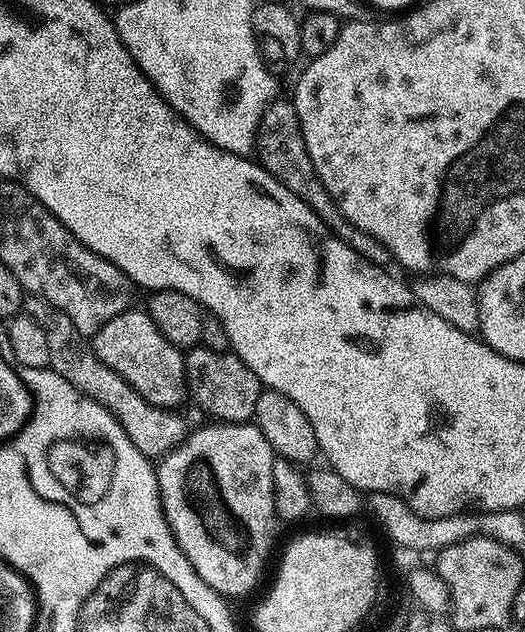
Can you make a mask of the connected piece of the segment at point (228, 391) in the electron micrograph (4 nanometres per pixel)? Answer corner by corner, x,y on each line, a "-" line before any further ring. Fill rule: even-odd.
200,345
188,348
185,355
185,382
188,394
214,420
223,423
247,423
253,419
255,404
263,385
238,355

